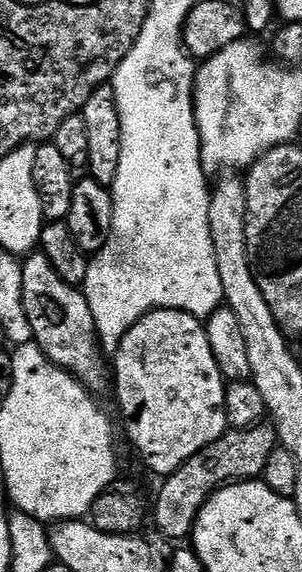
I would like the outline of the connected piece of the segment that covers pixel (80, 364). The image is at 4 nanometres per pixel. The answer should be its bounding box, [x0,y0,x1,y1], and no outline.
[22,252,108,392]

